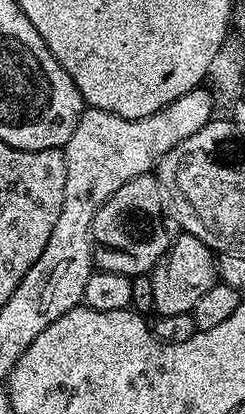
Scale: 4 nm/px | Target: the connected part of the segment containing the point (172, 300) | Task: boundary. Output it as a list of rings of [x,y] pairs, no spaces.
[[[183,231],[172,238],[172,245],[160,256],[160,261],[150,274],[154,287],[153,307],[159,316],[191,313],[192,308],[218,284],[218,261],[214,251],[202,239]]]

